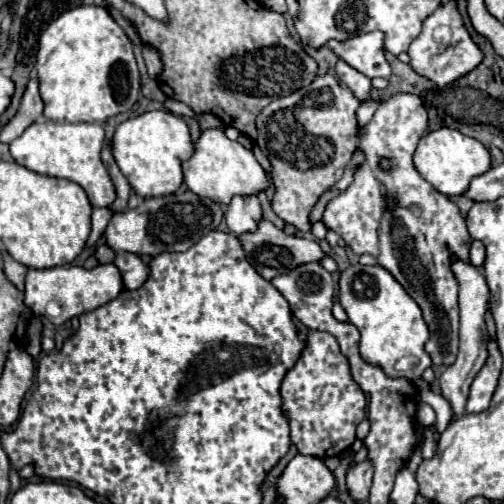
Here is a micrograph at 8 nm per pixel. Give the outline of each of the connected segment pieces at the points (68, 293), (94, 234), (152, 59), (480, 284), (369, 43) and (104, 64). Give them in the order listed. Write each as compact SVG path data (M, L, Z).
M114 264L96 266L92 270L80 268L80 266L58 266L48 270L28 270L26 274L26 290L24 290L24 302L32 308L36 316L46 316L46 304L58 302L60 316L56 316L56 322L62 324L74 316L80 316L82 312L96 310L98 306L106 304L108 300L114 300L122 292L120 288L120 272L116 272Z
M94 208L91 216L91 232L86 242L86 247L90 248L96 245L97 241L105 232L110 218L113 216L113 212L108 208Z
M144 46L144 62L146 62L146 68L148 68L148 76L150 78L158 78L158 74L162 72L162 60L160 60L160 54L150 48L150 46Z
M458 260L452 264L452 270L460 282L460 352L458 352L456 362L446 368L446 372L440 376L438 382L440 382L442 396L450 402L450 408L454 414L452 420L456 420L460 414L464 414L470 384L472 384L476 372L480 372L480 368L484 366L484 362L488 358L488 350L486 350L488 330L486 330L486 322L484 322L484 312L488 308L490 290L488 290L488 284L486 284L480 268Z
M382 32L358 34L344 42L332 40L332 44L328 46L338 58L342 58L346 64L350 64L352 68L356 68L368 78L390 76L390 66L384 56L384 34Z
M78 6L72 8L68 12L64 12L62 16L58 16L40 36L38 40L38 54L36 54L36 80L38 80L38 88L40 88L40 96L44 102L44 116L54 120L54 122L106 122L108 118L116 116L116 114L124 114L128 112L138 98L142 96L142 86L140 86L140 74L136 68L136 60L132 54L132 42L128 40L128 36L124 34L124 30L114 22L114 18L108 14L108 10L100 8L100 6Z

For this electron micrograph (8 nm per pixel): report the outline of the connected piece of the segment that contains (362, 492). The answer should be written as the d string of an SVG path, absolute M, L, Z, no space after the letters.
M362 460L348 470L346 484L348 484L348 492L354 496L354 500L368 498L368 490L370 490L370 484L372 484L372 474L374 474L374 466L372 466L370 460Z

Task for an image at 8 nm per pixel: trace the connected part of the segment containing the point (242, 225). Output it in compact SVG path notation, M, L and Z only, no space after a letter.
M256 194L232 196L224 218L228 222L228 228L238 236L244 232L254 232L258 228L258 220L262 218L262 206Z

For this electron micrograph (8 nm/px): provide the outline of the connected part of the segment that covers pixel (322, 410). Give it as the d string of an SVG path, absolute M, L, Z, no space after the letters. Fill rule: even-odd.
M310 330L306 348L296 366L282 382L284 412L290 418L292 444L300 454L316 458L338 456L356 440L356 426L366 418L366 394L352 380L348 358L340 352L338 340L320 330Z

